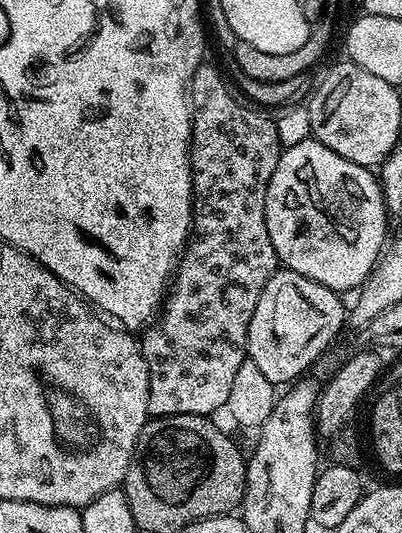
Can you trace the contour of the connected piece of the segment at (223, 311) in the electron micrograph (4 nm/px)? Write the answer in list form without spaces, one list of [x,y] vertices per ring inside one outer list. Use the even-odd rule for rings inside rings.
[[[208,65],[197,68],[187,94],[191,100],[193,113],[193,142],[189,144],[189,163],[193,167],[192,238],[185,244],[185,251],[181,255],[180,264],[171,280],[171,286],[155,322],[144,328],[139,339],[141,352],[147,361],[147,369],[149,370],[149,414],[153,417],[162,415],[204,415],[209,417],[214,414],[212,411],[219,409],[221,411],[226,406],[235,373],[239,372],[239,367],[247,360],[251,313],[255,313],[255,305],[259,301],[259,293],[263,293],[263,285],[267,285],[269,278],[279,269],[275,245],[271,245],[271,233],[267,233],[267,217],[265,216],[267,185],[271,181],[271,173],[275,173],[275,165],[279,165],[279,157],[283,150],[279,141],[276,122],[272,118],[268,119],[265,116],[268,114],[264,110],[254,109],[242,102],[236,94],[233,96],[229,92],[228,85],[225,84],[224,77],[215,68],[208,67]]]

